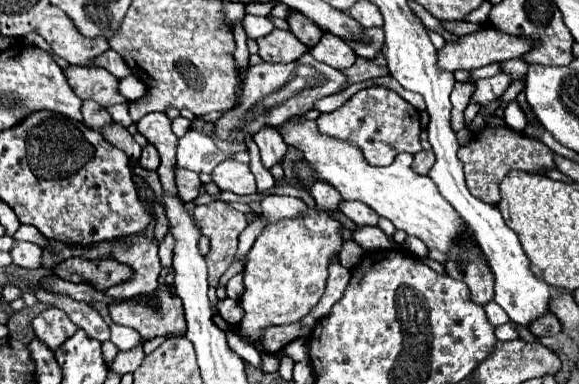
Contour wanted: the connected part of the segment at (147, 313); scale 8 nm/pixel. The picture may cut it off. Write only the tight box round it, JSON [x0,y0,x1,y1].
[108,289,186,341]

